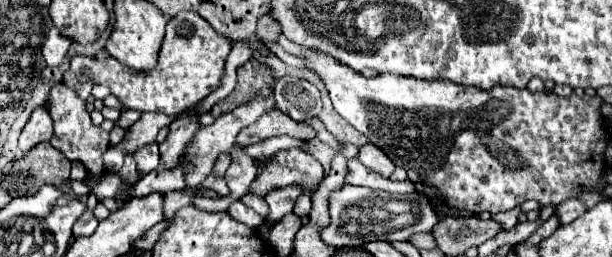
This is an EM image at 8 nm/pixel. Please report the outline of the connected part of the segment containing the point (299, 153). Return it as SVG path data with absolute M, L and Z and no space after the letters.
M284 148L264 164L262 172L250 184L250 194L266 196L270 190L290 184L318 188L322 178L322 164L310 152L304 148Z

